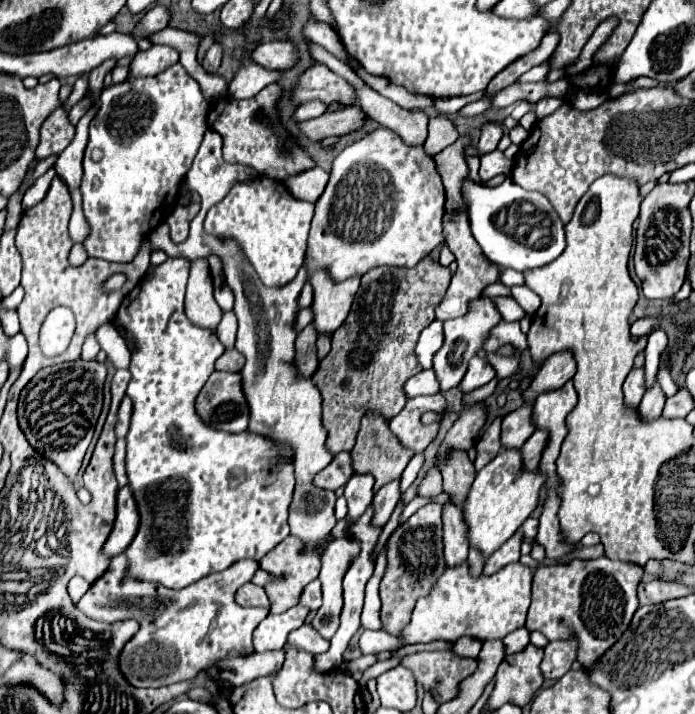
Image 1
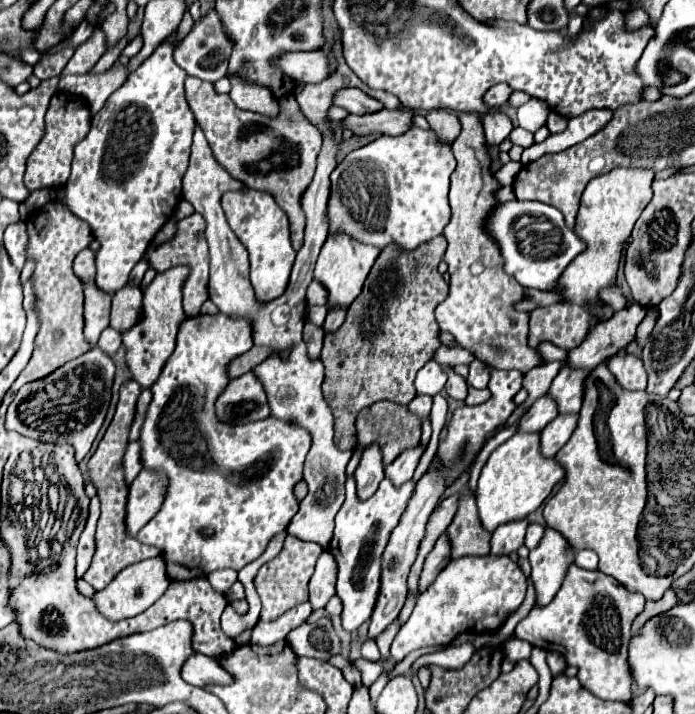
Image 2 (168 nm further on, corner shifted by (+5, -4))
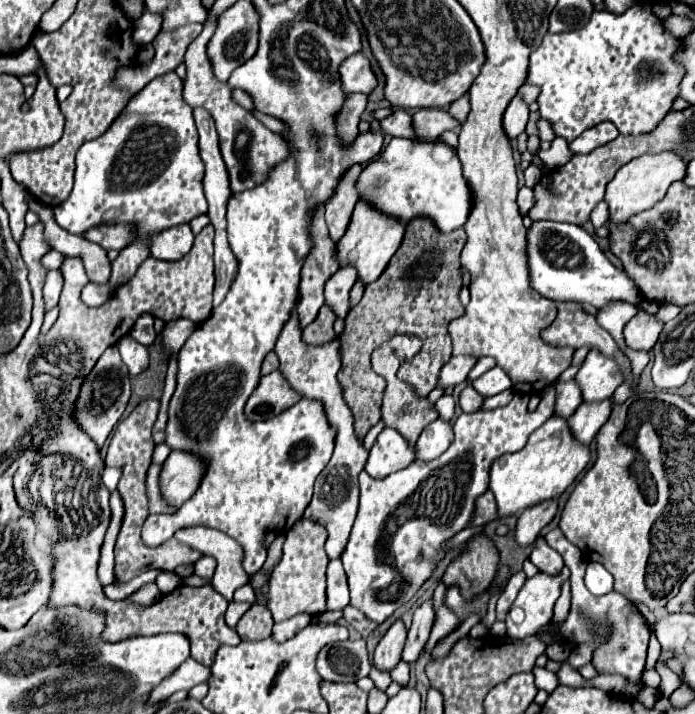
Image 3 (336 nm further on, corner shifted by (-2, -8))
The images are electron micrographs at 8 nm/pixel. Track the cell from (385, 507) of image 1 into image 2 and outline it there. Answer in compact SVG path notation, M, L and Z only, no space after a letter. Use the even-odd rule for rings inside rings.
M420 446L412 448L412 450L404 450L404 452L386 468L386 478L392 480L392 484L396 484L396 486L408 482L408 480L412 478L412 474L414 474L416 466L418 466L418 460L420 460L422 452L424 452L424 450L422 450Z

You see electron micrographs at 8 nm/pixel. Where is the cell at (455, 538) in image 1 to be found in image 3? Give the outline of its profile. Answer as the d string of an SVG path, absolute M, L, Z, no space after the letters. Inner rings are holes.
M431 600L421 604L415 610L413 624L409 628L405 650L403 650L403 660L407 664L413 664L419 658L419 654L421 654L421 650L423 650L427 638L429 638L429 632L431 632L431 626L433 626L433 618L435 618L435 614L433 614L433 608L431 608Z

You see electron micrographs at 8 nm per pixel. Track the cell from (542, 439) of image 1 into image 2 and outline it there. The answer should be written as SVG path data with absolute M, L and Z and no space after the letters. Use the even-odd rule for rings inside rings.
M562 414L562 416L556 416L540 432L540 452L546 458L554 456L568 442L568 438L576 428L576 420L578 420L578 414Z

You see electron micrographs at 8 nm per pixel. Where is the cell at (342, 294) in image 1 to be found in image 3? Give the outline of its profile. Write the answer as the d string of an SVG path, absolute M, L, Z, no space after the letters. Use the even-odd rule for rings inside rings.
M359 200L351 218L351 224L345 232L345 236L339 240L337 248L337 260L341 266L355 266L359 270L359 280L363 284L371 284L379 278L379 274L385 270L391 256L397 252L401 240L405 234L405 224L401 220L395 220L393 216L387 216L383 212L377 212L375 206L367 204L367 200Z

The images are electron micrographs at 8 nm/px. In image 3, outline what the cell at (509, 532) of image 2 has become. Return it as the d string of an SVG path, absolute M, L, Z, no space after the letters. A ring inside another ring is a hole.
M545 500L543 504L537 504L535 508L527 508L527 512L521 512L515 538L521 546L529 546L537 540L539 532L555 518L557 514L557 500Z

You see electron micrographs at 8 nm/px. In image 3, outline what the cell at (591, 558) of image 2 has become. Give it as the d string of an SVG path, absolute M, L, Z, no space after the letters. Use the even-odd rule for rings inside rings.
M597 562L587 564L587 574L585 574L585 586L593 596L601 596L613 590L613 576Z

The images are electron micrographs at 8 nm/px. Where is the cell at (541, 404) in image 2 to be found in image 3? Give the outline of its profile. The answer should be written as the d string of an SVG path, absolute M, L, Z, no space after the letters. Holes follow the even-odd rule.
M569 380L569 382L559 382L555 388L557 388L555 414L569 418L575 412L575 408L583 402L583 396L579 392L579 384L575 384L575 380Z

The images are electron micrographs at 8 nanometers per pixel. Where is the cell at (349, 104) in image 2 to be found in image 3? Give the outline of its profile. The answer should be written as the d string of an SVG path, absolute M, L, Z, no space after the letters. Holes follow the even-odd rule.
M397 110L393 112L391 116L387 116L383 122L381 122L381 128L385 134L391 134L391 136L399 136L399 138L409 138L409 140L423 140L421 136L415 134L413 130L413 116L405 110Z

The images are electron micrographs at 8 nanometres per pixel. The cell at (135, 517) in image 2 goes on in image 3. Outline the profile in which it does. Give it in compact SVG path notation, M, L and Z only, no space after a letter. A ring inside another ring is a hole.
M171 452L163 464L161 472L161 490L169 504L181 506L187 502L195 488L203 480L203 460L191 456L191 452Z

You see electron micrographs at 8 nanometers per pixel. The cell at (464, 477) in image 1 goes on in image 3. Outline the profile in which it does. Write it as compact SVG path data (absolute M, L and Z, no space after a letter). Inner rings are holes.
M477 536L469 544L469 550L449 564L443 584L445 588L459 584L459 592L463 592L463 596L477 596L483 592L483 588L489 588L491 580L495 578L497 562L499 552L493 542L485 536Z

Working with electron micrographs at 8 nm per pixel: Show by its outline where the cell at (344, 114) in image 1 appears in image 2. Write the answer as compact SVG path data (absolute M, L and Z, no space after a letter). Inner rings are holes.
M382 110L368 116L348 114L340 124L342 130L352 130L352 134L356 136L368 136L368 134L398 136L410 128L410 122L412 122L410 110Z

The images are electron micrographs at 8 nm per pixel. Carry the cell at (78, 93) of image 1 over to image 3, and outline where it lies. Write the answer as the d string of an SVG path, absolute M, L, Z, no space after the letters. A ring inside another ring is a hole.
M145 10L143 16L135 22L133 40L135 40L139 46L151 44L153 38L159 34L159 30L161 30L161 16L155 16L153 12L149 14L149 12Z

